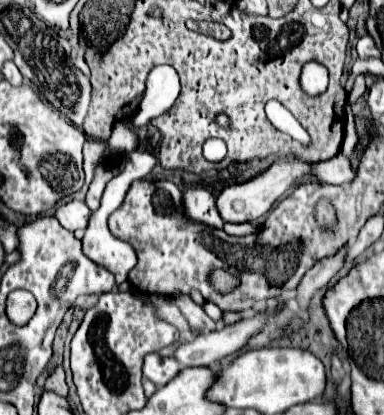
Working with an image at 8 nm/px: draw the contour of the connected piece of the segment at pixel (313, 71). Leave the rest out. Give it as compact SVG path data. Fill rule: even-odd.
M308 62L302 68L302 76L300 76L300 86L308 96L318 96L326 90L328 86L328 72L322 64L318 62Z

